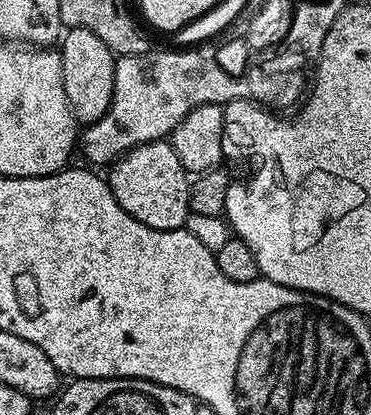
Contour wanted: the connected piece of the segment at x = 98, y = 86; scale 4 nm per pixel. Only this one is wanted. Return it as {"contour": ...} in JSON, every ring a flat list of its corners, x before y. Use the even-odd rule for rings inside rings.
{"contour":[[68,29,59,42,58,52,62,59,62,83,66,87,70,111,81,126,92,125,102,119,102,115,106,115,112,102,117,54,106,47,106,43,102,43,94,31,85,29]]}

